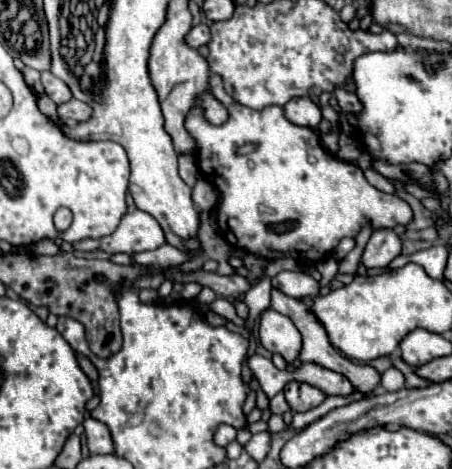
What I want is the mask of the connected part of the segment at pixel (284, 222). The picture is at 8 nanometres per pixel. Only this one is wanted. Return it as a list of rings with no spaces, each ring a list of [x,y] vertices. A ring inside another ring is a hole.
[[[215,73],[209,75],[209,93],[229,111],[229,119],[221,123],[221,139],[225,145],[225,173],[221,173],[221,177],[217,177],[213,183],[219,191],[217,207],[239,207],[239,225],[225,223],[223,231],[227,231],[227,237],[235,235],[237,241],[249,241],[249,253],[267,261],[279,257],[301,259],[303,255],[305,261],[309,255],[315,255],[315,261],[319,261],[331,253],[343,237],[355,237],[367,223],[371,223],[373,229],[391,229],[395,225],[411,223],[413,211],[403,199],[377,191],[373,185],[369,185],[355,163],[345,163],[327,153],[317,131],[293,125],[283,115],[283,109],[279,105],[269,105],[261,111],[249,109],[225,93],[221,77]],[[245,143],[255,143],[255,151],[249,155],[239,155],[237,149]]]

